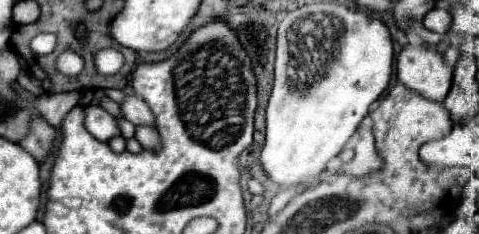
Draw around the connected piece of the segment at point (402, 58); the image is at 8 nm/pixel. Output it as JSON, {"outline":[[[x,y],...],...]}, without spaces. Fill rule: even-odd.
{"outline":[[[407,46],[397,60],[397,78],[409,90],[433,100],[443,102],[449,94],[453,68],[449,68],[441,54],[423,46]]]}

